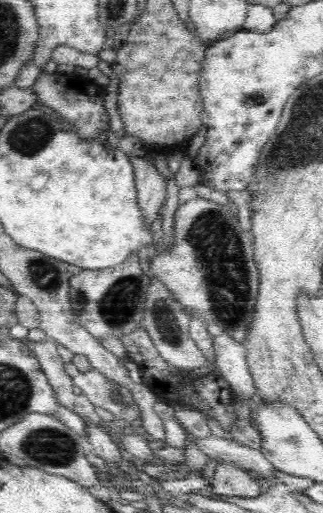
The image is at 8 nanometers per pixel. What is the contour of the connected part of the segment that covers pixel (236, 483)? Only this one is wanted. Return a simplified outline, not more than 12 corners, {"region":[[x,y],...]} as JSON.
{"region":[[218,463],[215,497],[256,497],[259,482],[234,464]]}

